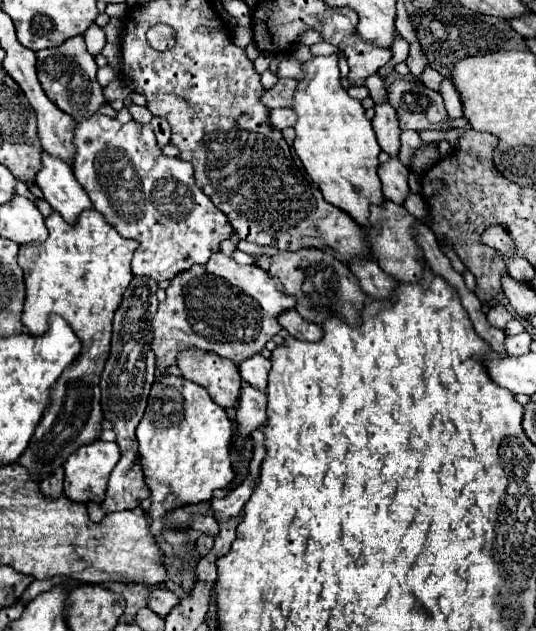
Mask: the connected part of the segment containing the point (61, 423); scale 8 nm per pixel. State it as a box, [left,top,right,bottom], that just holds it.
[18,210,138,482]

